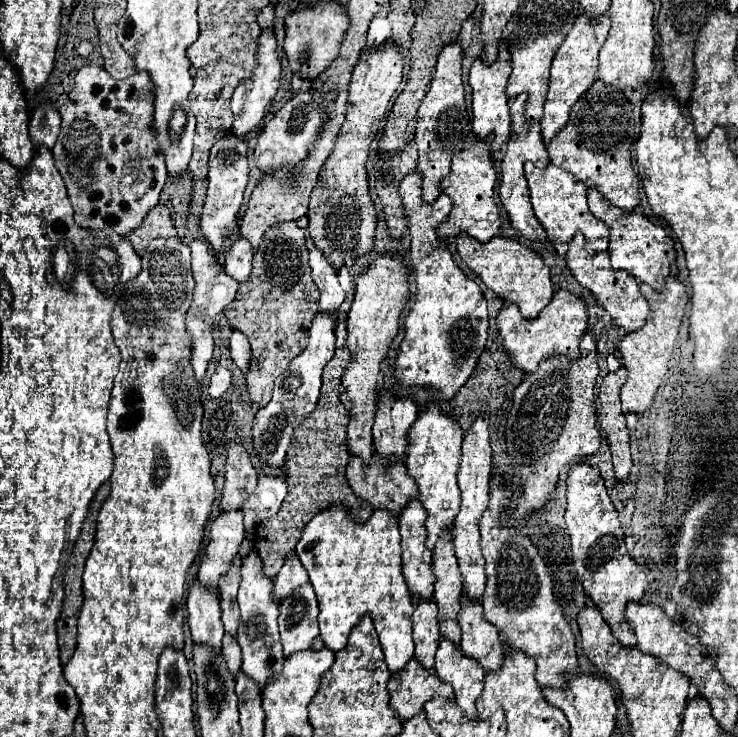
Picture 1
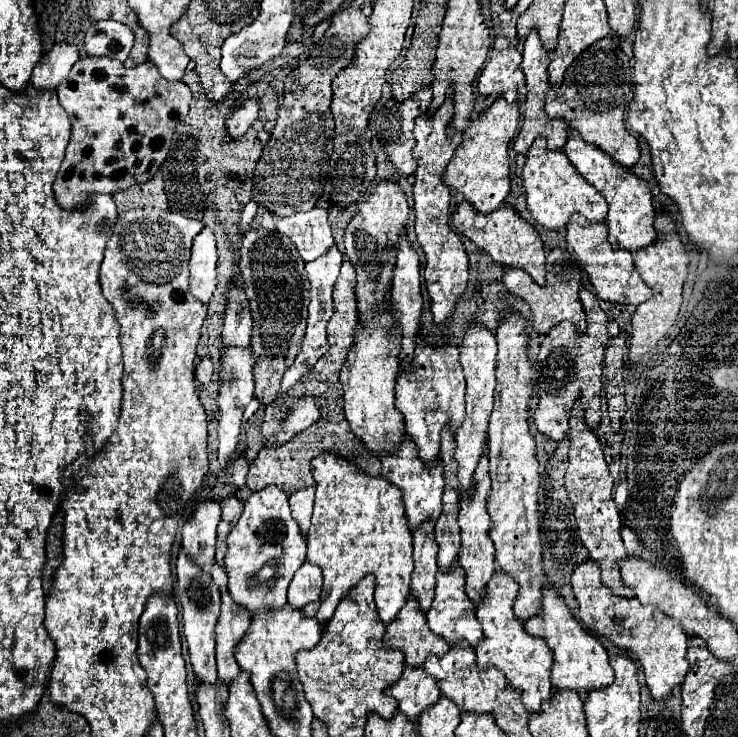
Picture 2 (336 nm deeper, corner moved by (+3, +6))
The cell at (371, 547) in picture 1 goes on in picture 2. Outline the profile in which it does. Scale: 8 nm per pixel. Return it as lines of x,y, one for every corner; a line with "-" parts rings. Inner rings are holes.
327,452
313,458
313,478
317,482
317,494
307,534
307,562
319,566
325,580
315,618
319,624
329,622
341,598
365,574
373,574
377,580
375,604
379,618
383,624
393,622
409,598
413,572
413,536
407,526
401,490
385,478
371,478
343,458

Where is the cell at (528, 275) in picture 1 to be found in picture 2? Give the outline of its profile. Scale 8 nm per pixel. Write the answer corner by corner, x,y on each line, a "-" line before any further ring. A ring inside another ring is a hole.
461,202
457,210
453,212
453,226
459,234
467,236
471,242
475,242
479,248
487,250
487,254
493,258
493,262
505,266
505,268
521,268
525,270
537,284
545,284
545,252
543,242
537,234
537,230
527,224
517,212
509,206
503,206
501,210
495,210
487,216
481,216
473,210
471,204

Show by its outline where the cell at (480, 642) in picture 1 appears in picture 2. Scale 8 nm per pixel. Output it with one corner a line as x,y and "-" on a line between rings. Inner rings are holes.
487,450
473,474
473,482
477,484
475,490
471,492
473,498
461,500
461,510
459,510
459,528
461,528
461,550
459,550
459,566
465,570
465,590
469,600
479,606
479,602
485,598
485,586
491,580
491,574
495,572
495,548
489,538
489,528
491,528
491,518
487,514
485,502
489,496
489,460
487,460

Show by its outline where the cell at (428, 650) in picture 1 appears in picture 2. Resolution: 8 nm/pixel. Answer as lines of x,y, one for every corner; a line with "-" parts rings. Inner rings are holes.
425,522
413,532
413,560
415,570
411,574
411,596
417,600
423,614
429,612
433,602
435,574
437,574
437,542
433,534
433,524

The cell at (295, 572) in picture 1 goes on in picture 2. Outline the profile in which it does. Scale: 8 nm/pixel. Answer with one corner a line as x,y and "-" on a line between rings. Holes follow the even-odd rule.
315,488
299,490
289,496
293,520
297,520
303,536
309,532
309,520
311,520
311,512
313,512
313,496
315,496

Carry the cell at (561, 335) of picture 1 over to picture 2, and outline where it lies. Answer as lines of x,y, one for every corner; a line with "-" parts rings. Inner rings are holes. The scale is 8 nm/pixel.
555,248
546,256
547,265
547,284
545,286
537,286
533,284
533,280
529,278
529,274
525,274
519,268
507,270
507,274
503,276
503,286
507,288
507,292
523,298
531,312
533,312
533,328
537,334
547,334
555,324
569,320
579,332
585,330
585,312
579,300
579,288
581,288
581,270
571,262
571,254
567,250

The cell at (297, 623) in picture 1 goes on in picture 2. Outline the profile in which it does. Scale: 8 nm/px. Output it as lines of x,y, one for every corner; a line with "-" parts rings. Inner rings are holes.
305,562
293,576
289,584
289,594
287,594
287,604
293,608
303,608
311,602
319,600
319,592
323,586
323,576
321,570
315,564

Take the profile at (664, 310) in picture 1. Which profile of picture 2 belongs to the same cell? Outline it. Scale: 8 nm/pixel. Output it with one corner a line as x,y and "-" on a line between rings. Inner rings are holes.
659,214
655,220
655,230
657,230
657,240
651,246
645,246
635,252
635,270
643,278
643,282
653,290
653,296
637,306
637,310
631,316
631,362
637,362
643,354
647,354
669,330
669,326
677,320
679,308
681,308
681,292
683,292
683,282
687,278
687,264
689,256
683,248
683,242
675,230
675,222
667,214

